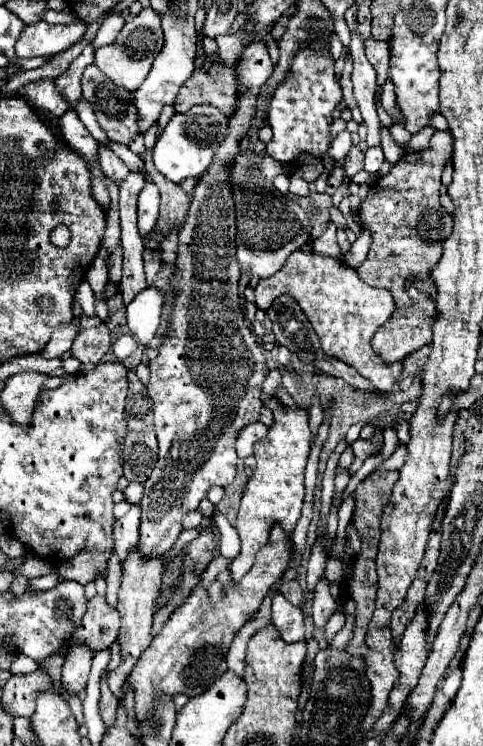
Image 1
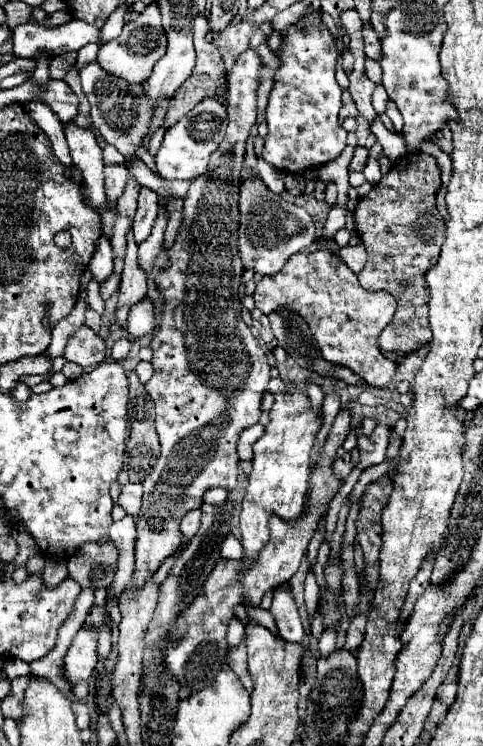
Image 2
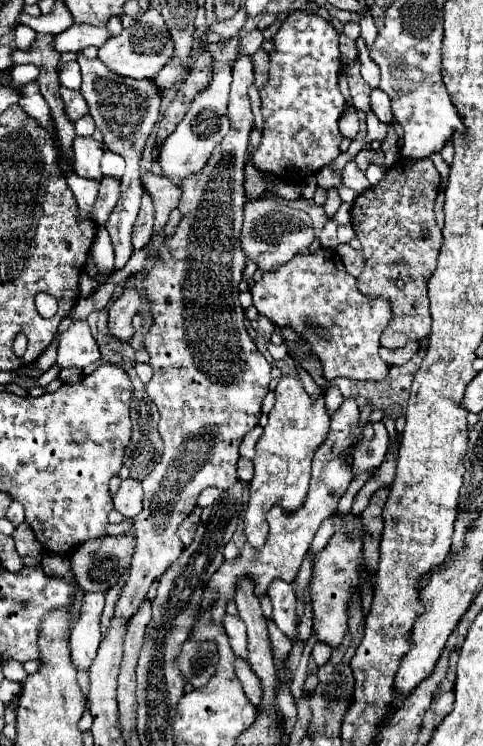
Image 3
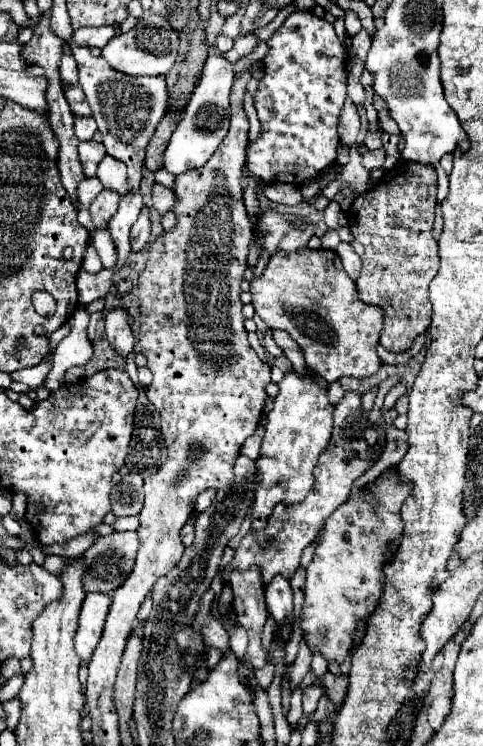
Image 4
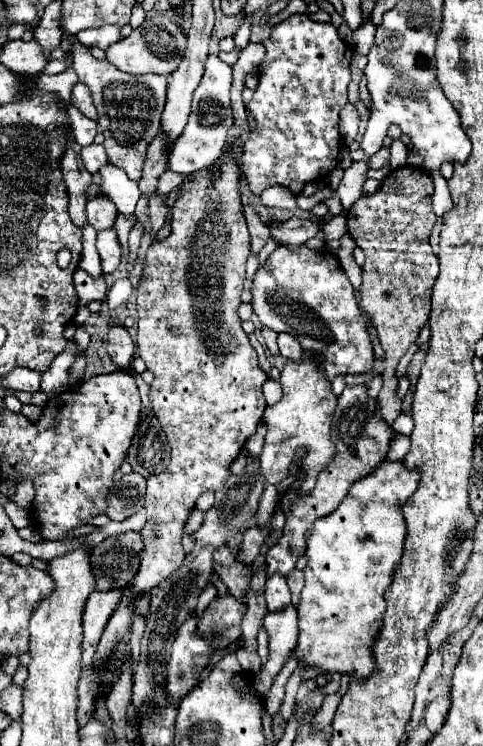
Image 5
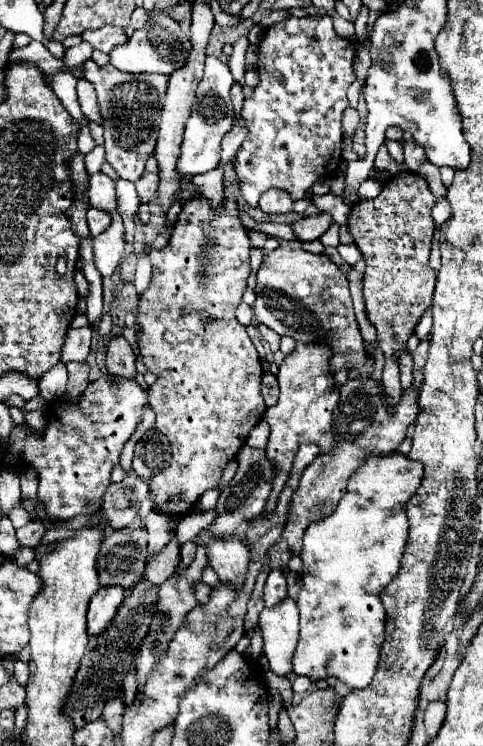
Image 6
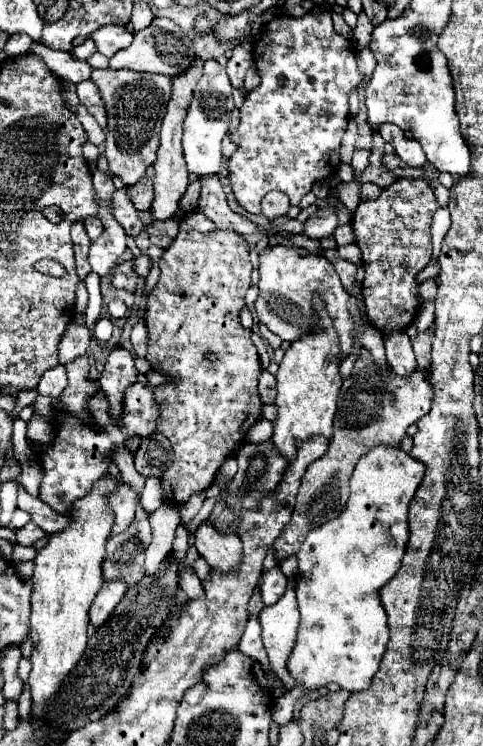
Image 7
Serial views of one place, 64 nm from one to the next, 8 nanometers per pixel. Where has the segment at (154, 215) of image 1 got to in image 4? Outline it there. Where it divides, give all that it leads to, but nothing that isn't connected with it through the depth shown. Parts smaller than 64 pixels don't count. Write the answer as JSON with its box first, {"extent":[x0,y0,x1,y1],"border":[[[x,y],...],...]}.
{"extent":[130,208,150,252],"border":[[[142,208],[136,224],[132,226],[132,232],[130,232],[130,242],[132,242],[132,250],[134,252],[140,252],[146,244],[148,244],[148,238],[150,238],[150,218],[148,218],[148,208]]]}

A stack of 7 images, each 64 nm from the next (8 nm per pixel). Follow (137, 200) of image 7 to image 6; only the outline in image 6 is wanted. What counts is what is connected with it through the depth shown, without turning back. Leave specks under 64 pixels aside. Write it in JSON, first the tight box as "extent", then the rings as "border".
{"extent":[136,156,158,204],"border":[[[150,156],[142,178],[136,182],[136,192],[140,202],[148,204],[156,196],[156,190],[158,190],[158,162],[154,156]]]}

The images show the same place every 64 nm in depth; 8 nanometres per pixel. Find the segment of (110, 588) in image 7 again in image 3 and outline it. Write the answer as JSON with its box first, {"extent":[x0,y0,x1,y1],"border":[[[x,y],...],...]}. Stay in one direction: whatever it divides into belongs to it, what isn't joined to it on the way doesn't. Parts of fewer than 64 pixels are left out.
{"extent":[70,592,106,670],"border":[[[96,592],[96,594],[86,594],[84,604],[80,610],[80,620],[72,628],[70,636],[70,648],[72,648],[72,662],[76,670],[88,670],[98,644],[100,644],[100,616],[104,610],[106,594]]]}

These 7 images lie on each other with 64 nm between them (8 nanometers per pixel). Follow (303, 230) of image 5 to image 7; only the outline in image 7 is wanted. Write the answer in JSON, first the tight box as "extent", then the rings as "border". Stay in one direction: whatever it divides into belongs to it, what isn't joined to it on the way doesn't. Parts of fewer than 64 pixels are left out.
{"extent":[304,204,338,238],"border":[[[336,204],[328,206],[328,208],[320,208],[312,218],[308,218],[304,222],[304,236],[308,238],[328,238],[334,234],[336,226],[338,226],[338,214],[336,214]]]}

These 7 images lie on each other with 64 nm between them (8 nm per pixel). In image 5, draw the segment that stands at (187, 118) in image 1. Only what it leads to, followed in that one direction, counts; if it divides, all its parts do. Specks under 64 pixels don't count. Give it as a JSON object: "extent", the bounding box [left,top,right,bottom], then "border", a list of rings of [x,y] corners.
{"extent":[170,54,232,176],"border":[[[210,54],[206,60],[206,72],[202,76],[202,82],[194,92],[188,124],[186,124],[182,136],[174,142],[174,148],[170,152],[170,170],[172,172],[188,176],[188,174],[210,168],[220,158],[226,132],[232,126],[230,84],[232,84],[232,68],[228,64],[224,64],[216,54]]]}

